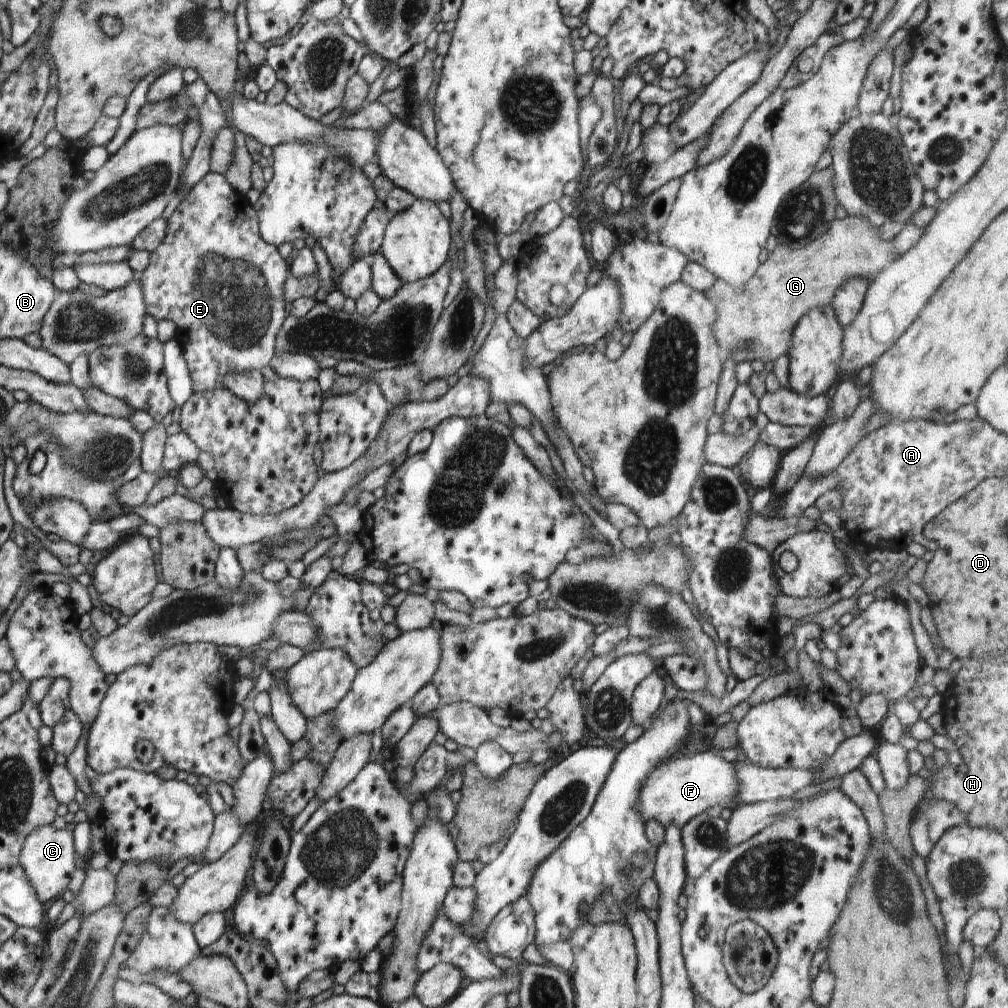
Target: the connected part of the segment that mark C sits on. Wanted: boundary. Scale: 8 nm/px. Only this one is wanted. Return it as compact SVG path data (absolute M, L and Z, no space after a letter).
M46 825L38 827L24 842L20 854L20 865L26 872L30 884L33 885L38 900L42 904L54 900L70 882L70 874L74 866L74 841L71 831Z

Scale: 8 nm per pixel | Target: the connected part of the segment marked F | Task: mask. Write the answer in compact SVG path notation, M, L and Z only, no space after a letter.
M704 748L695 755L682 754L680 758L670 757L667 762L661 762L641 786L637 809L644 824L654 819L665 829L670 825L682 828L715 804L734 810L738 806L735 804L738 789L733 764Z

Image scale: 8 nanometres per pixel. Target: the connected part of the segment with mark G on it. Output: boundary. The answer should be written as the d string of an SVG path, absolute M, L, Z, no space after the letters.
M847 216L843 220L835 219L825 233L799 249L778 244L768 253L766 262L760 264L754 276L739 289L730 286L722 279L716 279L703 293L715 304L717 310L713 333L719 346L719 359L722 363L730 359L735 363L762 360L770 366L778 357L786 355L789 351L794 327L802 316L813 308L830 305L835 292L845 280L854 277L866 277L872 280L873 276L879 270L886 268L894 258L896 257L892 243L880 240L879 229L872 226L869 220Z

